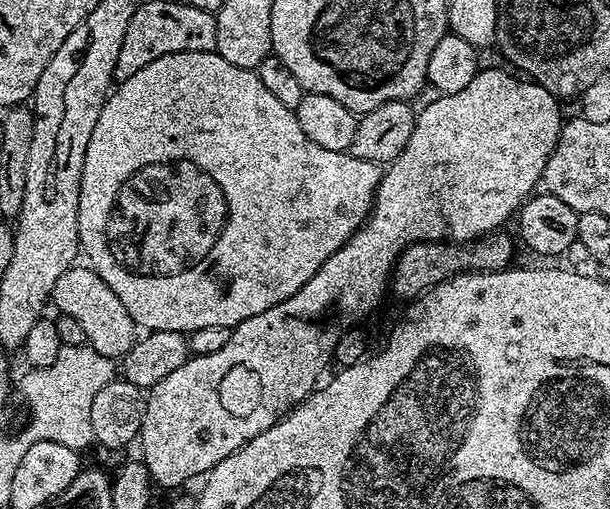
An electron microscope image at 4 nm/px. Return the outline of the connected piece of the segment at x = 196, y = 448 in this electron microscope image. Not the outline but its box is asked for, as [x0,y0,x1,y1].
[139,70,563,488]

